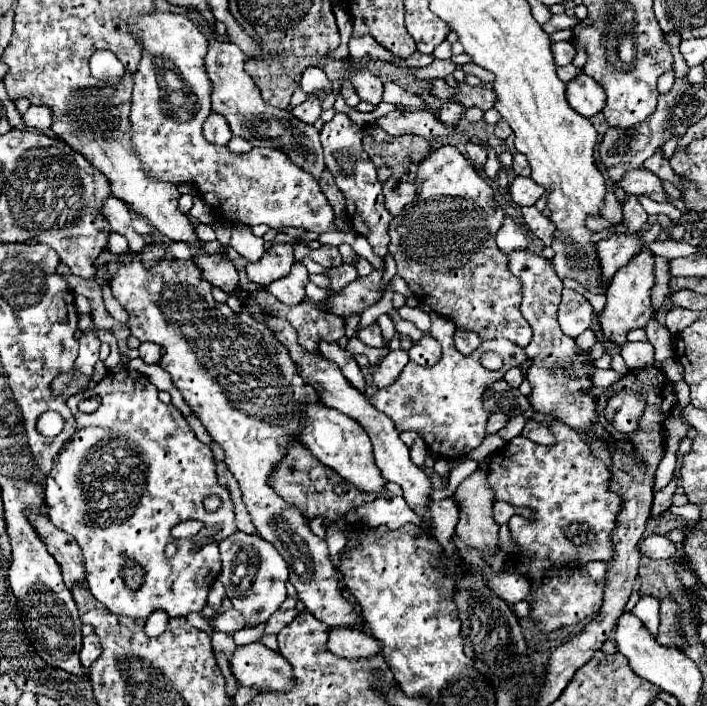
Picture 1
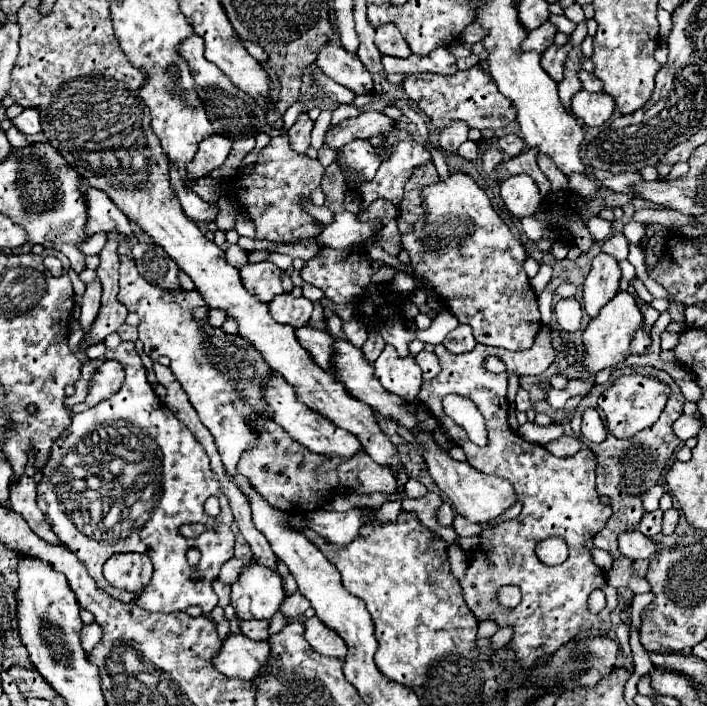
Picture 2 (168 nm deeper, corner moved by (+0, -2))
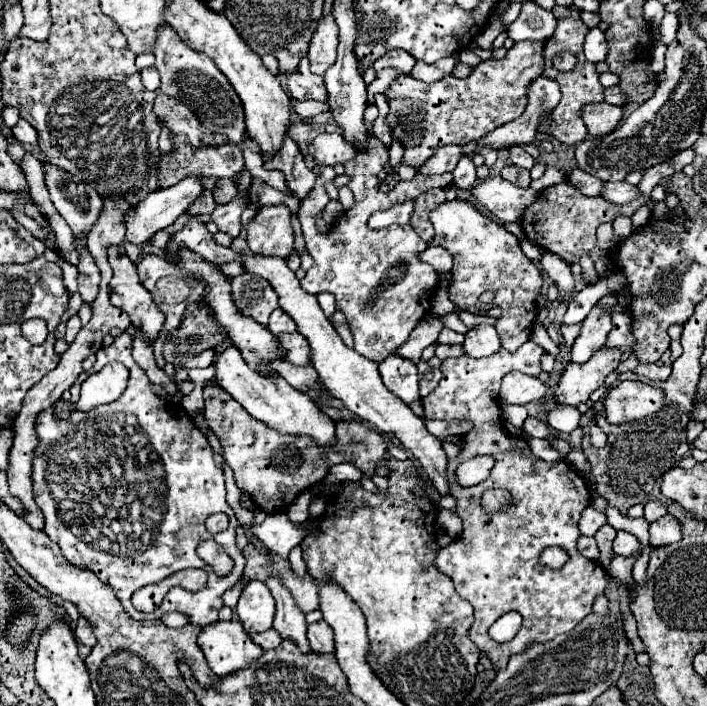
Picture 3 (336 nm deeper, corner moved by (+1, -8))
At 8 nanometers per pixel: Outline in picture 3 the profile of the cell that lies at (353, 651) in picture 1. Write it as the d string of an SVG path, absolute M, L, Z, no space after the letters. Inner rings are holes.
M323 620L307 626L307 640L309 640L311 650L317 652L317 654L333 654L335 652L335 646L333 646L333 630Z

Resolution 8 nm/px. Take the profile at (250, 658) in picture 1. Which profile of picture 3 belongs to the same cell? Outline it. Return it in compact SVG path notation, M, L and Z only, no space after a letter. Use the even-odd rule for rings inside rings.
M213 622L201 630L197 644L217 676L243 670L263 654L263 648L245 634L241 622Z

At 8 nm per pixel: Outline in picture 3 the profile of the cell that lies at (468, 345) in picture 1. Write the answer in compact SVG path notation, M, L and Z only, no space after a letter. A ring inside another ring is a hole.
M439 344L435 350L435 356L439 356L441 360L449 358L449 356L463 356L463 344Z

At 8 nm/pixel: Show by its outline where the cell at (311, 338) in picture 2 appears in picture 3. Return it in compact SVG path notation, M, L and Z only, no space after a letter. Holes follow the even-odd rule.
M293 332L293 334L279 334L283 348L287 350L285 360L295 366L309 366L311 364L311 346L305 340L305 336Z

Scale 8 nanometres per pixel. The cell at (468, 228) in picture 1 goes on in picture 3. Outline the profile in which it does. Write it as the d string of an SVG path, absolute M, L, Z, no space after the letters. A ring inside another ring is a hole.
M445 200L429 212L429 220L435 228L435 236L429 246L443 246L453 256L453 280L447 288L449 300L457 308L467 310L479 304L483 292L493 292L493 306L503 310L495 322L501 346L509 352L515 352L531 338L533 332L537 318L535 300L543 286L539 268L521 252L519 240L511 232L507 232L503 224L497 224L483 216L467 200Z

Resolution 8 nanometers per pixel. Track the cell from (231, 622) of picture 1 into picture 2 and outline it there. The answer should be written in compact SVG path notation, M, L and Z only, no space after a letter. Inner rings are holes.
M246 620L242 622L240 632L252 640L268 640L268 620Z

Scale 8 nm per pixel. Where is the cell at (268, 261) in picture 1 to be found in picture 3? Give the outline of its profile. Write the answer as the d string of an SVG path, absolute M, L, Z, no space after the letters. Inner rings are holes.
M241 274L231 278L233 300L245 316L255 318L263 326L267 326L269 314L279 306L279 298L271 284L257 274Z

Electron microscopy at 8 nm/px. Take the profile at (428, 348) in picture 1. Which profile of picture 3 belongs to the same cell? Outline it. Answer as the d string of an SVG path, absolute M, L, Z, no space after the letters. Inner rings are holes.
M431 368L429 372L425 372L425 374L423 374L423 378L421 378L421 382L419 382L421 396L427 396L429 392L433 392L433 390L437 388L439 380L441 380L441 370L437 370L437 368Z

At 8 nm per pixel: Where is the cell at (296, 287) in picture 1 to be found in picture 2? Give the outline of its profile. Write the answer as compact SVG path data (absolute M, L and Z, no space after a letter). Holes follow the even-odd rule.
M280 294L270 302L270 314L278 324L288 324L292 328L302 328L308 324L310 314L312 314L314 304L300 296L292 296L292 294Z

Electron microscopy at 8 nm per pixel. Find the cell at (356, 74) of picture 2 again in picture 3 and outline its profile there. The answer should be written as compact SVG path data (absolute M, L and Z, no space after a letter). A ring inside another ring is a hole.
M323 16L321 24L317 26L311 46L309 46L309 62L313 66L313 72L323 76L335 62L335 50L337 50L337 26L333 22L333 16Z

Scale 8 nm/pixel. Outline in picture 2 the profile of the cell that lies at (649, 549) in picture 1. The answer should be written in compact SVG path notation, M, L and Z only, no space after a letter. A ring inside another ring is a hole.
M638 530L622 532L618 536L618 548L624 556L632 560L650 560L658 552L656 542Z

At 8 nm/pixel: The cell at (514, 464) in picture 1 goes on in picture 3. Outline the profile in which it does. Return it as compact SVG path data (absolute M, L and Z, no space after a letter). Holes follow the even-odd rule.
M525 342L517 352L507 352L507 350L499 350L487 358L471 358L471 356L459 356L459 358L445 358L441 362L441 372L443 378L439 382L439 386L425 398L421 398L423 410L425 410L425 418L437 418L437 420L469 420L473 424L473 428L463 434L463 450L461 454L449 462L447 474L449 474L449 486L451 486L451 494L457 498L457 514L463 520L463 532L461 538L453 540L453 544L441 548L441 552L437 554L437 568L447 574L453 582L455 582L455 590L461 598L465 598L467 602L471 602L471 606L475 608L475 622L469 630L471 640L481 648L481 652L485 652L489 656L489 660L493 662L495 670L501 670L507 666L507 660L513 654L523 654L529 646L533 644L543 644L543 642L551 642L557 634L565 634L571 632L577 622L581 622L585 616L591 614L591 606L595 602L597 596L605 594L607 590L607 582L609 576L605 572L605 568L599 562L593 562L585 556L579 554L577 550L577 538L581 536L577 524L581 518L581 512L591 504L591 494L589 488L585 484L585 480L573 470L569 468L567 462L563 460L555 460L555 462L545 462L541 458L537 458L527 440L519 438L519 436L511 436L503 424L501 424L501 408L499 408L499 390L501 390L501 378L511 372L511 370L519 370L525 374L533 374L539 376L541 374L541 356L545 354L545 350L535 344L535 342ZM477 454L491 454L495 458L495 466L489 474L489 478L477 486L461 486L457 482L455 470L461 462L477 456ZM487 488L507 488L513 494L515 506L511 506L509 510L501 512L501 514L485 514L479 506L479 498ZM545 546L561 546L569 552L569 562L565 564L565 568L561 570L551 570L551 568L539 568L539 552ZM509 610L517 610L523 616L523 626L519 630L519 634L505 644L499 644L495 640L489 638L487 630L489 626L505 612Z

